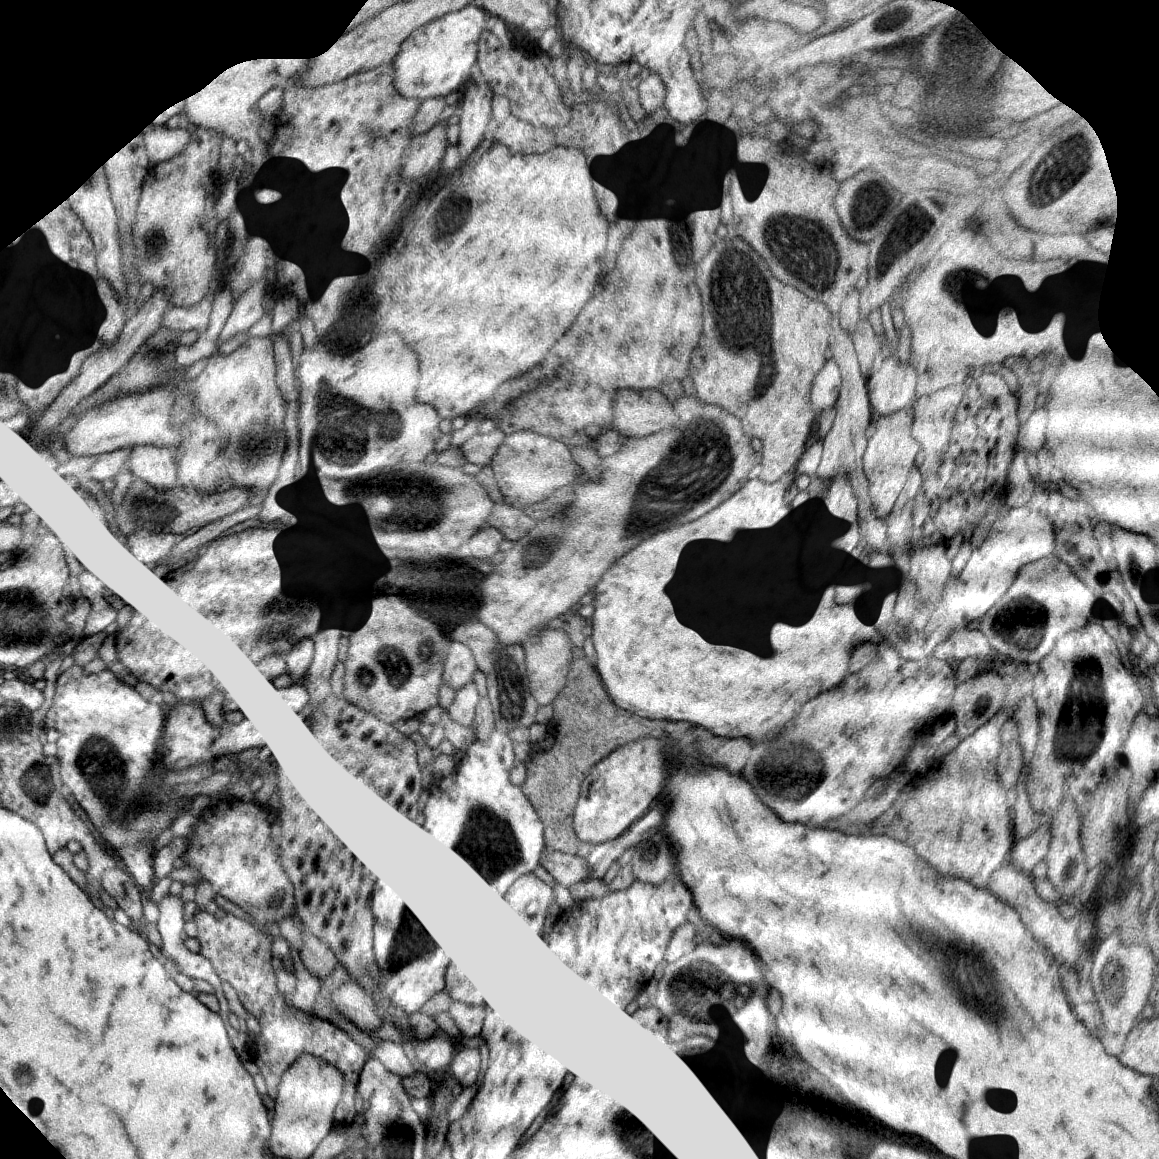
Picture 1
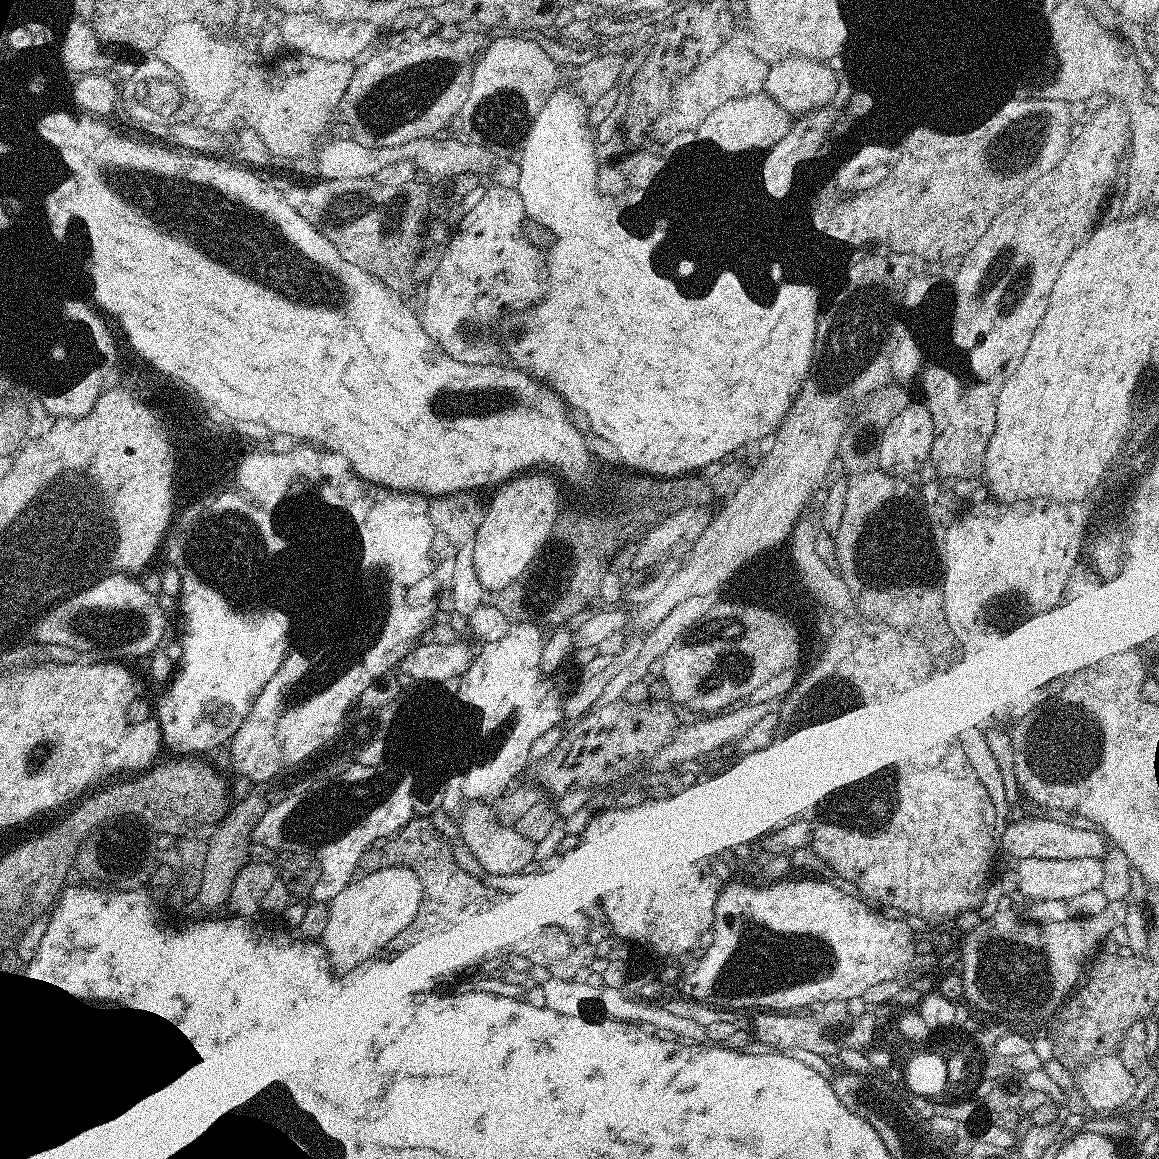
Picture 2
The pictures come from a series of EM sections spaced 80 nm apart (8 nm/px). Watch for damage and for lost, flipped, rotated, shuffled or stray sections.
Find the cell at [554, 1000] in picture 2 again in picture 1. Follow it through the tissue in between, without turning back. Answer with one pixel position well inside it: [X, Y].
[171, 923]

